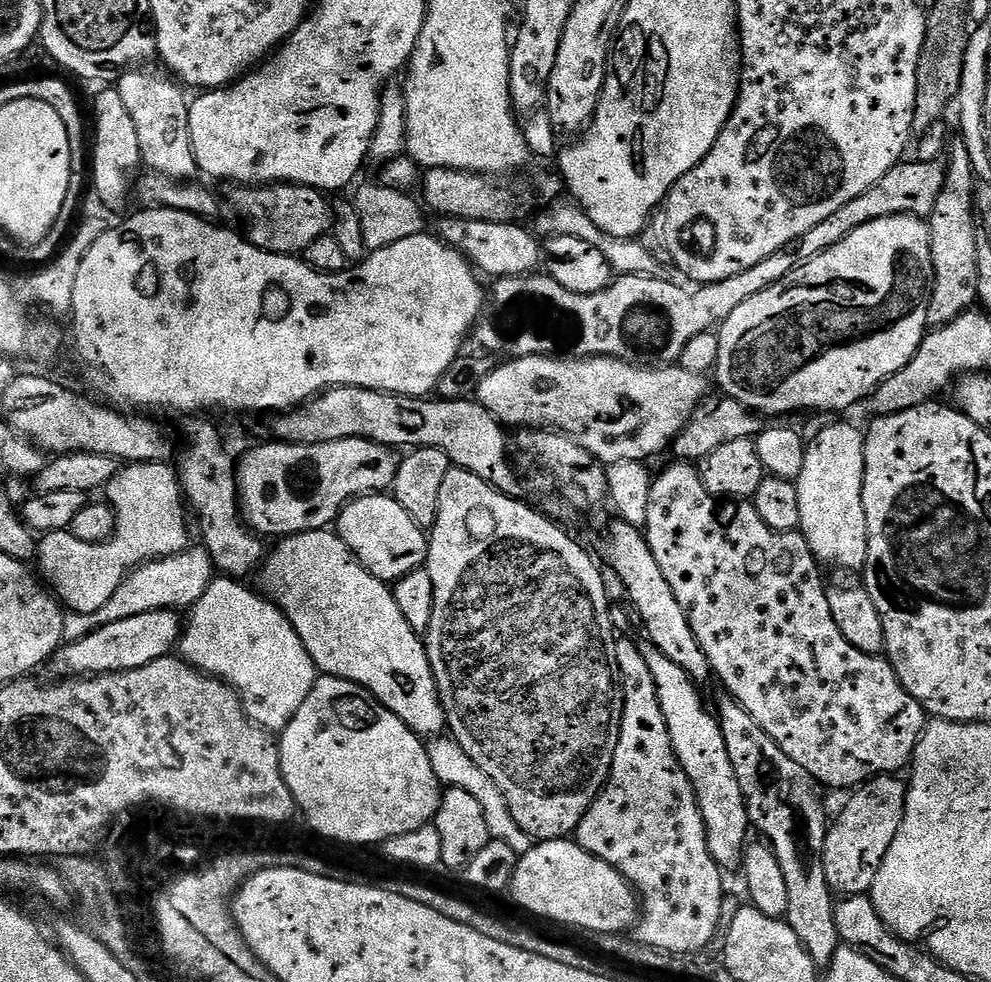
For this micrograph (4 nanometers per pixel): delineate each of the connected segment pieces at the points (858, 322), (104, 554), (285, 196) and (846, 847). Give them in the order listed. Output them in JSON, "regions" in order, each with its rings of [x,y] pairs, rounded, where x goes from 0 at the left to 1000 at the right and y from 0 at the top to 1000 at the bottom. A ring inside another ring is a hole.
{"regions":[[[[895,220],[874,226],[874,230],[866,230],[846,251],[838,251],[829,259],[817,263],[809,271],[805,271],[793,283],[781,287],[769,299],[761,299],[749,308],[732,324],[726,331],[725,341],[725,365],[720,372],[723,387],[732,404],[744,407],[756,418],[775,424],[791,424],[794,420],[811,420],[814,415],[820,415],[823,420],[848,420],[851,415],[860,415],[868,406],[879,404],[884,395],[891,387],[896,387],[903,379],[908,379],[922,365],[922,360],[928,354],[928,350],[937,337],[936,313],[940,302],[940,284],[943,283],[942,271],[940,270],[940,252],[938,251],[938,234],[935,227],[926,220]]],[[[130,471],[117,482],[111,500],[115,541],[109,550],[84,550],[74,541],[65,539],[45,543],[36,557],[36,573],[40,576],[41,588],[70,620],[74,619],[74,624],[83,627],[101,624],[130,582],[151,570],[162,570],[185,562],[192,554],[190,530],[186,526],[188,502],[179,478],[173,471]]],[[[285,186],[238,189],[235,192],[230,208],[250,231],[249,247],[266,257],[279,257],[282,261],[306,259],[313,246],[321,246],[321,242],[336,235],[336,209],[331,209],[332,201],[321,191]]],[[[893,788],[881,790],[872,795],[859,808],[856,820],[848,827],[848,832],[843,832],[842,838],[837,842],[836,852],[831,858],[831,885],[834,886],[834,898],[839,902],[845,913],[870,912],[880,907],[880,899],[894,874],[894,866],[902,857],[906,849],[906,841],[910,841],[912,832],[912,820],[916,817],[916,804],[913,795],[904,794],[903,789]]]]}

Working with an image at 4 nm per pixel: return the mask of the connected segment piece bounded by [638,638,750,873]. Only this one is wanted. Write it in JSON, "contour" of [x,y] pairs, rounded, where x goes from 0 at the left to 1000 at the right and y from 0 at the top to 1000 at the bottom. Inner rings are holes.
{"contour":[[[653,650],[647,651],[644,659],[647,670],[652,674],[652,682],[656,682],[658,687],[664,719],[672,731],[672,739],[678,753],[678,763],[692,792],[698,797],[710,834],[710,843],[714,846],[716,870],[732,889],[739,888],[742,884],[744,887],[748,883],[753,856],[756,854],[755,847],[757,848],[755,818],[745,800],[741,780],[737,780],[737,768],[729,752],[727,734],[719,726],[717,729],[710,722],[710,713],[702,702],[705,700],[694,684],[684,678],[684,674],[676,674],[676,670],[672,670],[672,666],[668,666],[668,662],[664,662],[664,658],[660,658]]]}

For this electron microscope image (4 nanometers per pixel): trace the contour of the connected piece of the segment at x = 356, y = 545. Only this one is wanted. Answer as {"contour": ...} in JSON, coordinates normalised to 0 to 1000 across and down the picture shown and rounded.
{"contour":[[[370,503],[353,509],[343,521],[341,544],[363,575],[388,593],[402,592],[420,578],[429,577],[432,569],[429,539],[422,537],[395,503]]]}

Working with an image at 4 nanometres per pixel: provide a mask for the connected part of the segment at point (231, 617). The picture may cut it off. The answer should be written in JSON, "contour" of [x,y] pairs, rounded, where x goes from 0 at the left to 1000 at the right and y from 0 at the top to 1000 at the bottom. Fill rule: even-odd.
{"contour":[[[238,589],[215,590],[208,605],[204,605],[202,612],[194,616],[194,628],[185,636],[180,660],[186,663],[185,671],[195,680],[233,697],[241,705],[246,723],[255,737],[275,747],[283,747],[297,727],[301,727],[301,719],[309,715],[313,703],[319,698],[321,681],[309,658],[305,658],[305,650],[277,614],[271,613],[265,606],[257,607],[242,595],[245,594]]]}

